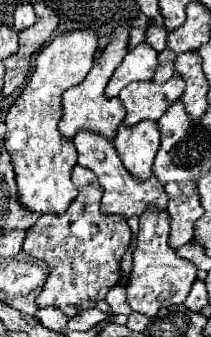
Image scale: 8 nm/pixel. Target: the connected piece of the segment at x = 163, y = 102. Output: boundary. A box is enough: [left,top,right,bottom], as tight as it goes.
[120,75,184,127]

